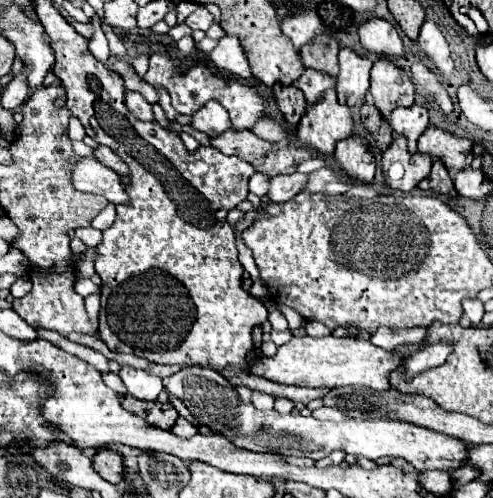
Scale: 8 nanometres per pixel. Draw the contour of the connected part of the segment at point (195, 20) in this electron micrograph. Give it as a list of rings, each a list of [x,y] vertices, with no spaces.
[[[198,6],[198,8],[186,18],[186,24],[188,24],[192,30],[196,30],[196,28],[208,30],[208,28],[212,26],[212,14],[210,14],[204,6]]]

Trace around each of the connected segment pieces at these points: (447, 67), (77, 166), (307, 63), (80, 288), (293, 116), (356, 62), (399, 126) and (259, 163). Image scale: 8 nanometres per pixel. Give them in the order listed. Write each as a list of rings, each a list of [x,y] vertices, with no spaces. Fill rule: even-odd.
[[[428,18],[422,24],[418,44],[420,44],[422,52],[436,64],[436,68],[442,74],[442,78],[450,80],[454,76],[454,62],[450,58],[450,48],[446,44],[442,32],[438,30],[438,26],[432,20],[428,20]]]
[[[74,156],[70,160],[70,164],[72,164],[72,184],[76,190],[100,194],[100,196],[108,198],[112,204],[120,204],[120,202],[128,200],[118,174],[114,170],[106,168],[96,158]]]
[[[316,36],[310,44],[300,50],[300,58],[304,68],[312,68],[318,72],[328,72],[328,76],[338,74],[338,42],[330,36]]]
[[[78,278],[78,280],[76,280],[76,292],[78,292],[82,298],[88,298],[90,294],[100,292],[100,288],[98,288],[90,278]]]
[[[274,84],[272,90],[274,90],[274,96],[276,96],[276,102],[278,102],[280,112],[284,114],[290,130],[294,132],[296,126],[298,126],[298,122],[300,122],[300,118],[306,114],[304,94],[298,88],[294,88],[294,86],[284,88],[280,84]]]
[[[350,48],[340,50],[340,74],[336,76],[336,92],[340,104],[356,108],[364,102],[364,96],[370,88],[370,70],[370,60],[360,58]]]
[[[416,104],[410,108],[396,108],[390,114],[390,126],[408,140],[408,152],[416,154],[416,142],[428,128],[428,112]]]
[[[228,128],[226,132],[210,138],[210,144],[224,154],[238,156],[250,162],[256,172],[264,176],[278,176],[278,174],[292,174],[300,160],[312,158],[312,150],[302,146],[284,146],[276,148],[274,144],[254,136],[250,130],[236,130]]]

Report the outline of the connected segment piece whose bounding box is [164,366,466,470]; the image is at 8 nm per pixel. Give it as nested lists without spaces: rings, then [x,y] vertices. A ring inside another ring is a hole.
[[[190,366],[164,380],[168,394],[178,396],[190,414],[200,420],[200,424],[224,434],[234,446],[254,450],[254,452],[276,452],[276,454],[300,454],[318,458],[316,454],[330,454],[334,450],[344,450],[354,456],[366,456],[370,460],[392,456],[404,458],[414,464],[416,470],[454,470],[466,460],[466,444],[458,438],[432,432],[422,426],[406,424],[400,420],[354,420],[346,418],[342,422],[324,422],[302,414],[278,414],[276,410],[264,412],[256,410],[252,404],[244,404],[236,388],[218,372],[208,368]]]

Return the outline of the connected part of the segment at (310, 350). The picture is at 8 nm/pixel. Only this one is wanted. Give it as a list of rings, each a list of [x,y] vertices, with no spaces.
[[[332,334],[326,338],[292,338],[288,344],[280,346],[276,356],[264,358],[262,362],[254,362],[240,366],[242,371],[264,376],[278,384],[294,384],[294,386],[306,386],[306,388],[336,388],[336,386],[366,386],[372,390],[386,390],[388,374],[404,364],[398,354],[392,354],[388,350],[372,346],[368,340],[354,340],[350,336],[346,338],[334,338]]]

